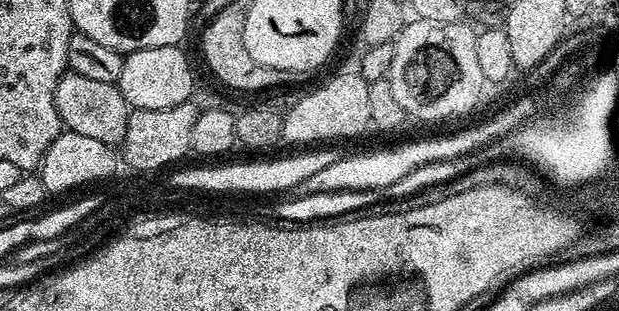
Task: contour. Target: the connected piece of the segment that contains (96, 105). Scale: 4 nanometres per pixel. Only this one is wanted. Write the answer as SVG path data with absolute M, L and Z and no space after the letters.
M67 72L56 84L54 99L66 130L76 132L80 136L88 136L92 140L100 140L100 144L111 148L121 147L124 132L128 132L128 116L132 107L124 100L117 84L91 80L88 76Z

